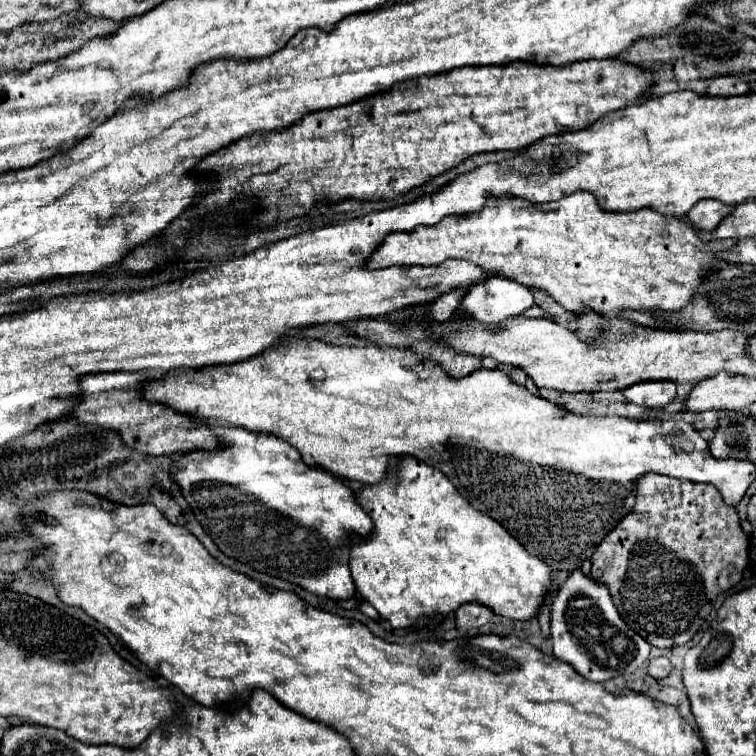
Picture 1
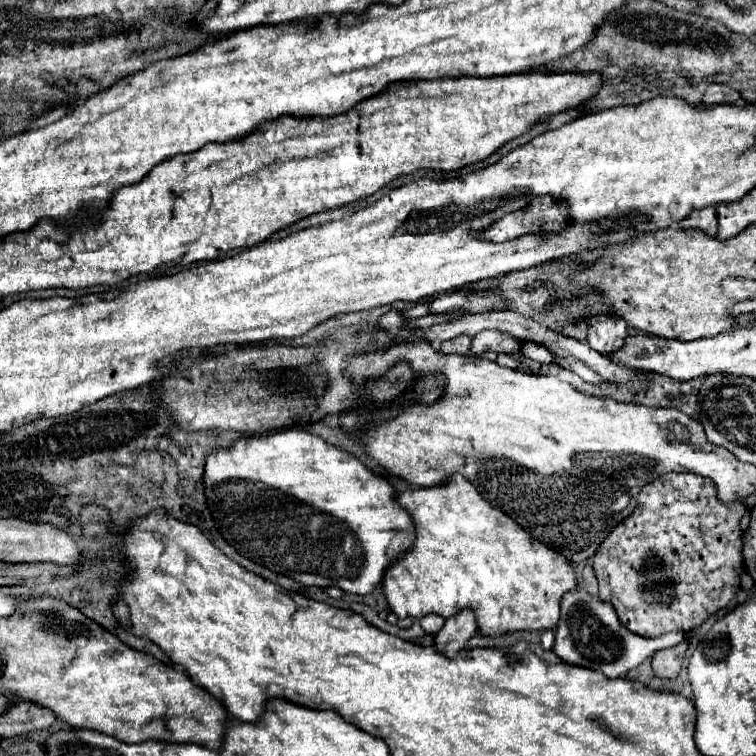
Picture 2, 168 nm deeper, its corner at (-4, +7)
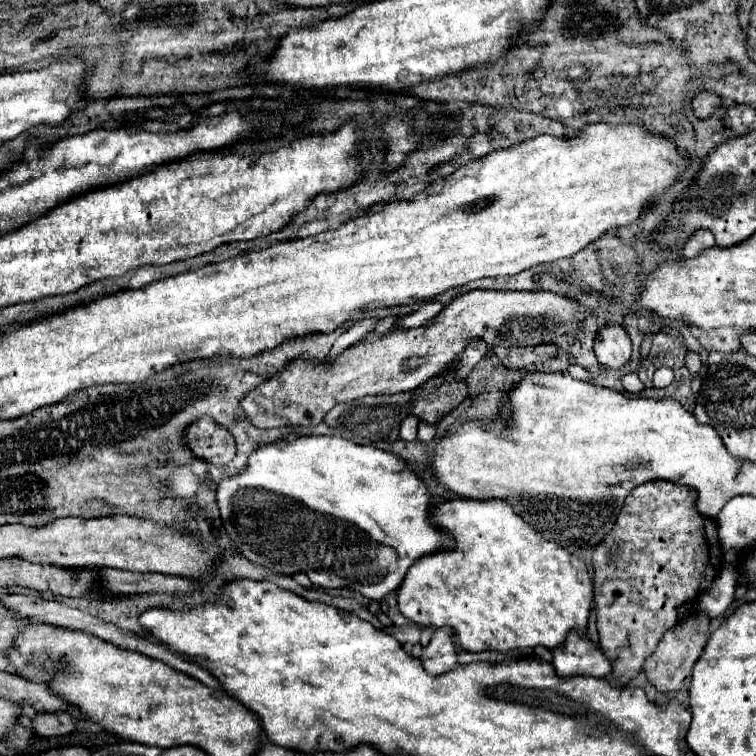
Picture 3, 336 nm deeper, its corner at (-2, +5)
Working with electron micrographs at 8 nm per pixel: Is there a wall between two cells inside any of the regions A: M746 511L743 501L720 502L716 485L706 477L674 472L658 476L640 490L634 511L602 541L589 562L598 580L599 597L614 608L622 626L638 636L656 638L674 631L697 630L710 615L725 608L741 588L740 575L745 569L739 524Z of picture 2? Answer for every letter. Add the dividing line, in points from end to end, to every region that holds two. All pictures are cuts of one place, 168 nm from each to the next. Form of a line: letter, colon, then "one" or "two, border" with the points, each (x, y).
A: one

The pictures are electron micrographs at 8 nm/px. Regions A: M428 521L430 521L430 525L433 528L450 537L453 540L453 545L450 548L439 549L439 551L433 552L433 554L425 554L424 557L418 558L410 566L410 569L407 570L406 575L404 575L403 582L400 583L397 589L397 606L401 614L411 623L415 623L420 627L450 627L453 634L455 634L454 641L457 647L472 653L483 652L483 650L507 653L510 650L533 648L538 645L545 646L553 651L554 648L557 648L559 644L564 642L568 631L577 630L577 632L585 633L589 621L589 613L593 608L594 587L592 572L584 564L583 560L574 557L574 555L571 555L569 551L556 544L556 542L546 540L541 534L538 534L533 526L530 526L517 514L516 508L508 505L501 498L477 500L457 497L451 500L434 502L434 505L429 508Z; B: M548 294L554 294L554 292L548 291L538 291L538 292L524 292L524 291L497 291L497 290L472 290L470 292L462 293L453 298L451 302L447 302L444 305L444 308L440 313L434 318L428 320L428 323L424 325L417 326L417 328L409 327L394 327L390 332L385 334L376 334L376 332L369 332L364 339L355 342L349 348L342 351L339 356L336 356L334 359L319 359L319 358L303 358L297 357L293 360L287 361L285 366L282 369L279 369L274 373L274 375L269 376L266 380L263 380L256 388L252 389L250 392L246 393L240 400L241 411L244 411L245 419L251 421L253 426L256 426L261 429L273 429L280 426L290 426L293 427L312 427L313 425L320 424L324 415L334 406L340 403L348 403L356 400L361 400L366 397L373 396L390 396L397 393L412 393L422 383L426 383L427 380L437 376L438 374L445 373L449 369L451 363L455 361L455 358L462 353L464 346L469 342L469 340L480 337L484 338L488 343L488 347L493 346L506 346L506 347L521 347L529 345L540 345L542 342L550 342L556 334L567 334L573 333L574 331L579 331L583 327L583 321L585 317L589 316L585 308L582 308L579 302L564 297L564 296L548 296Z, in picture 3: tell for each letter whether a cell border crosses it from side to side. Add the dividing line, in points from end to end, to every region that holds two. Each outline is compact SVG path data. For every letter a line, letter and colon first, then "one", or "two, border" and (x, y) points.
A: one
B: one

